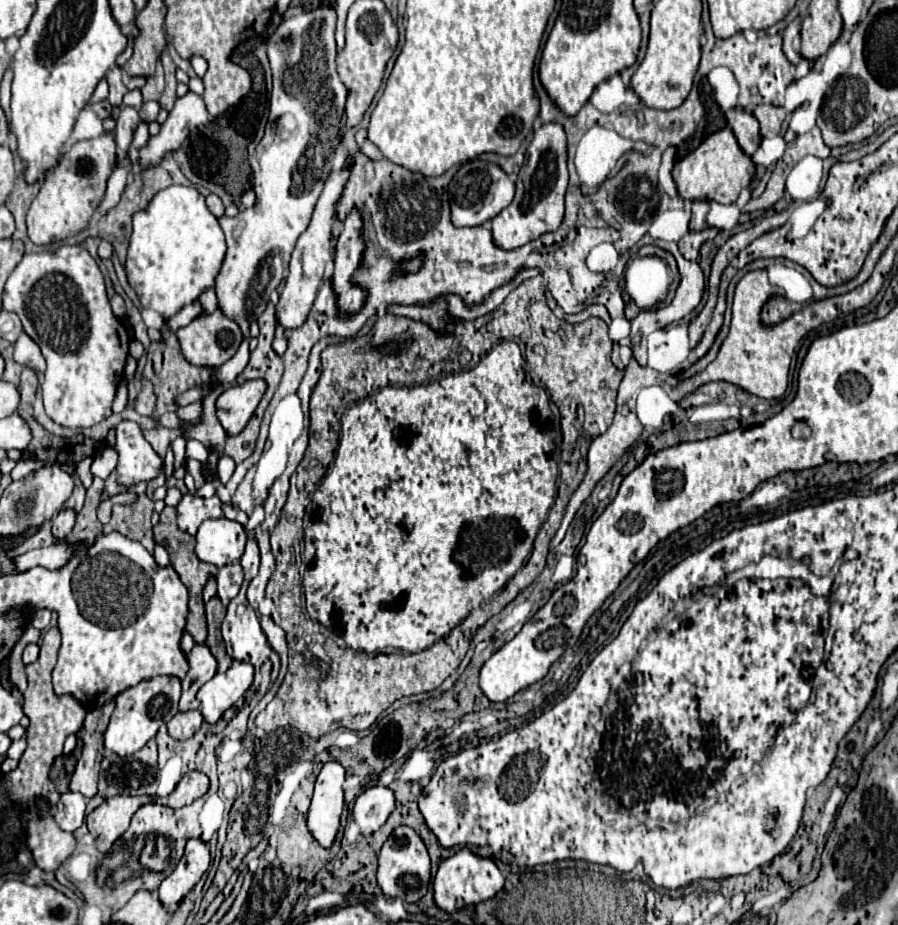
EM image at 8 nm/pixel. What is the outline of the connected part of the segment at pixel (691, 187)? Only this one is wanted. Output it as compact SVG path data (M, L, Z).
M730 129L716 131L710 135L694 153L686 155L672 169L672 177L682 199L692 201L716 201L716 203L734 203L742 189L746 189L754 177L754 163L740 149L734 133Z

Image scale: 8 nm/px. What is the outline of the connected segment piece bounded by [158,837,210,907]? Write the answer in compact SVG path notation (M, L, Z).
M200 837L190 839L186 843L184 857L176 865L176 869L158 887L160 901L166 907L182 901L192 891L192 887L202 879L202 875L206 873L208 867L210 867L210 847L208 847L208 843L204 843Z

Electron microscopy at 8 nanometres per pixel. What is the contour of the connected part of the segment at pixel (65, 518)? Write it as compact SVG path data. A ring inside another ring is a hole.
M64 509L64 511L60 511L60 513L54 517L54 523L52 523L54 543L66 543L68 535L72 533L74 519L76 519L76 513L70 511L70 509Z

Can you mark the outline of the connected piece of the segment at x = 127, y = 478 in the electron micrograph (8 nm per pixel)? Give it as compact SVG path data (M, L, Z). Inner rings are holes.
M120 421L116 427L116 445L120 459L116 465L118 483L134 485L138 481L150 481L160 473L162 459L154 453L150 443L142 437L142 431L132 421Z

